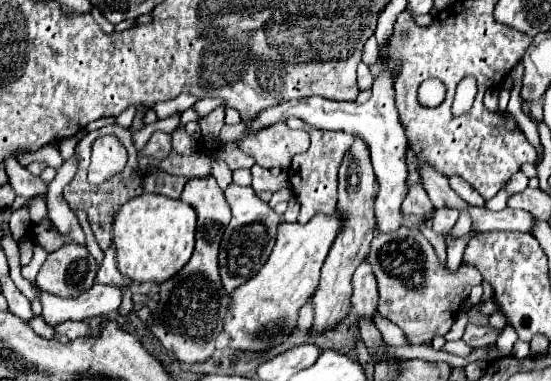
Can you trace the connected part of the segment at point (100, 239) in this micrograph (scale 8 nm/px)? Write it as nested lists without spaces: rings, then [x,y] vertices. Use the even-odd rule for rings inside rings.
[[[108,125],[108,127],[102,127],[98,131],[90,131],[86,133],[86,137],[78,143],[76,147],[76,157],[78,157],[78,173],[76,177],[72,179],[70,185],[64,187],[64,199],[66,203],[70,205],[72,211],[86,211],[88,215],[88,223],[90,223],[90,229],[94,231],[94,237],[96,237],[96,243],[100,245],[102,251],[106,251],[112,243],[112,221],[114,221],[114,213],[116,209],[120,209],[128,199],[136,197],[142,193],[142,187],[144,187],[144,175],[138,171],[138,155],[136,155],[136,149],[134,149],[134,143],[132,143],[132,137],[130,137],[130,131],[120,127],[120,125]],[[102,135],[116,135],[118,141],[122,145],[126,145],[126,151],[128,151],[128,165],[122,173],[118,173],[116,177],[112,177],[110,181],[102,183],[102,185],[90,185],[86,181],[86,173],[88,173],[88,165],[90,165],[90,151],[92,151],[92,143],[96,137],[102,137]]]

